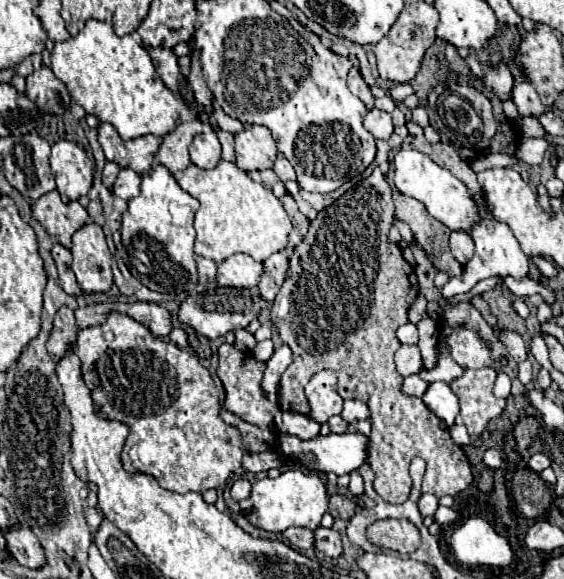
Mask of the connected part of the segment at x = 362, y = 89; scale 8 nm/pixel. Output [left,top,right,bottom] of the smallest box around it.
[347,67,375,109]

